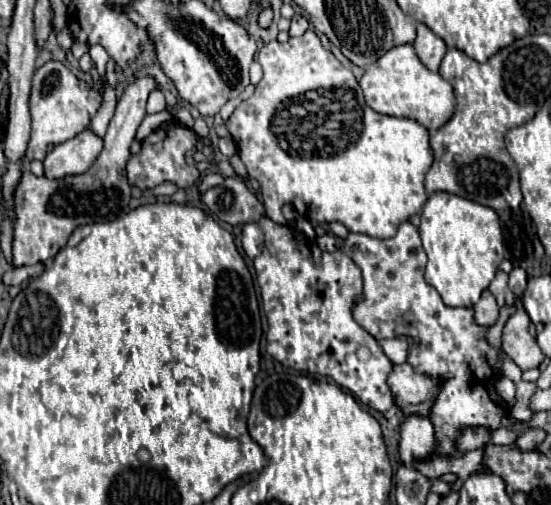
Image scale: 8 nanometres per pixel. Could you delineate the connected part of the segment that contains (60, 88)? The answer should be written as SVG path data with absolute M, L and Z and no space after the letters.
M48 61L34 73L32 81L32 93L30 93L30 113L32 113L32 135L28 143L26 157L32 159L44 159L46 147L50 143L60 145L78 133L82 133L90 119L96 115L98 107L102 105L102 93L88 85L86 81L78 79L64 63L60 61Z

